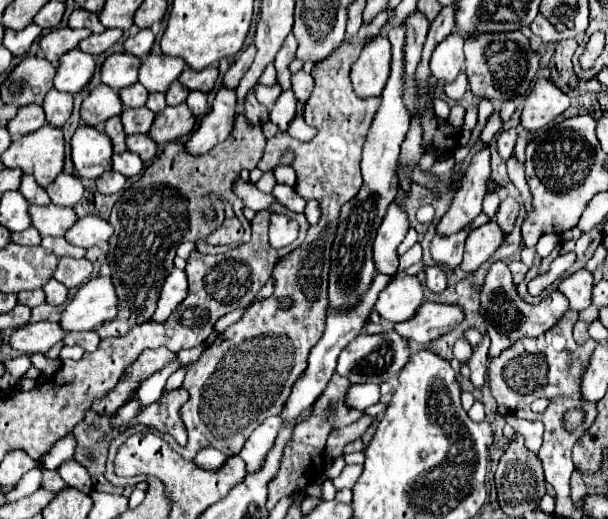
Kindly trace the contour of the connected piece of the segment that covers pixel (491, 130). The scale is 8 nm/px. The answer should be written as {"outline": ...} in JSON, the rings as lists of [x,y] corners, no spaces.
{"outline":[[[496,108],[495,112],[489,118],[482,134],[481,139],[484,145],[489,145],[502,128],[502,120],[500,117],[500,109]]]}

